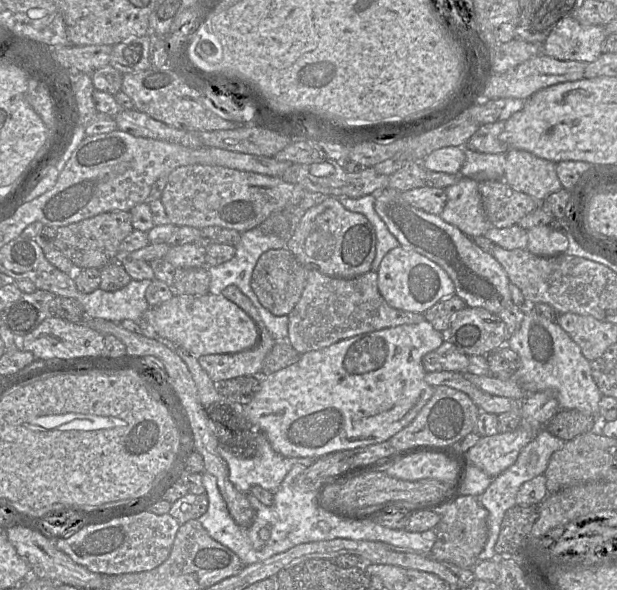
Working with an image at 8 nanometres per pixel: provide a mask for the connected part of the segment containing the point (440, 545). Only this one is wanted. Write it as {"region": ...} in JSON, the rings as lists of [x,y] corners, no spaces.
{"region":[[[464,495],[440,509],[439,513],[440,521],[435,527],[436,541],[430,551],[430,557],[464,569],[473,568],[488,539],[488,511],[481,505],[478,497]]]}

